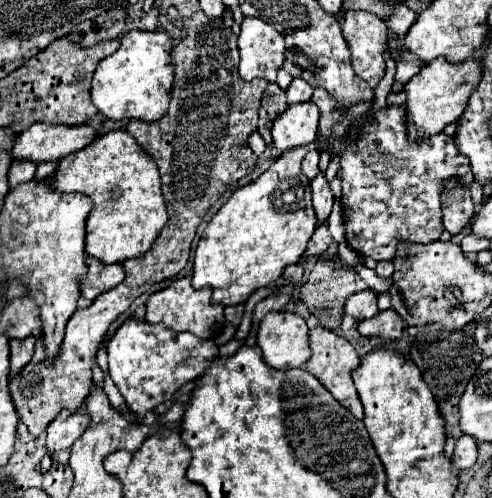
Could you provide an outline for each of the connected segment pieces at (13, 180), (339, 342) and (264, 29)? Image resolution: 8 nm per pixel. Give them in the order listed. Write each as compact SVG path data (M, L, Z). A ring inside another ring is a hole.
M14 160L12 166L10 166L10 172L8 172L10 188L16 188L16 184L32 180L34 178L34 170L36 170L36 164L26 162L26 160Z
M314 328L314 330L310 330L310 350L312 350L312 356L310 356L310 360L304 364L306 370L308 370L312 376L316 376L316 378L320 380L320 384L322 384L344 408L348 408L348 412L352 412L352 416L356 416L356 420L362 420L362 418L364 418L362 404L360 404L358 392L356 392L356 388L354 388L352 376L350 376L352 370L356 370L356 368L360 366L360 358L358 358L358 354L356 354L354 346L352 346L346 338L334 334L334 332L330 332L330 330L326 330L326 328Z
M248 18L242 22L238 36L240 50L240 78L250 82L254 78L276 80L276 70L284 60L284 40L270 24L260 18Z

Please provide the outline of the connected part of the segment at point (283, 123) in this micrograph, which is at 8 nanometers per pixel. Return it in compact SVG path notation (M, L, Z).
M314 102L290 104L272 124L272 140L278 150L310 144L318 134L318 108Z

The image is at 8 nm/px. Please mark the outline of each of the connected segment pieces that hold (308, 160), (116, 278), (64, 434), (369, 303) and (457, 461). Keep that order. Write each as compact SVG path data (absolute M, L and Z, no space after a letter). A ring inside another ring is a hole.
M310 150L306 156L304 156L304 164L302 164L302 172L308 180L312 180L320 170L318 170L318 158L320 158L320 152L318 150Z
M86 256L88 274L82 280L82 296L88 300L94 300L98 294L118 286L124 278L124 266L122 264L104 264L92 256Z
M84 410L76 414L60 412L46 428L46 448L50 454L68 450L88 428L88 416Z
M362 290L352 294L346 304L344 304L344 312L356 320L366 320L378 314L376 308L376 294L372 290Z
M462 434L458 440L456 440L456 446L454 446L454 456L452 456L452 464L458 468L458 470L466 470L470 466L474 466L476 462L476 440L468 434Z

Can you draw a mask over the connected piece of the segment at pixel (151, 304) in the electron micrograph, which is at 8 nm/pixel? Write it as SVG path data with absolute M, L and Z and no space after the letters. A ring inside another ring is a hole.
M180 278L172 282L168 288L154 292L146 302L146 322L158 324L162 322L166 328L174 332L192 332L198 338L216 338L224 328L224 316L222 306L210 302L212 288L200 288L194 290L190 284L190 278Z

